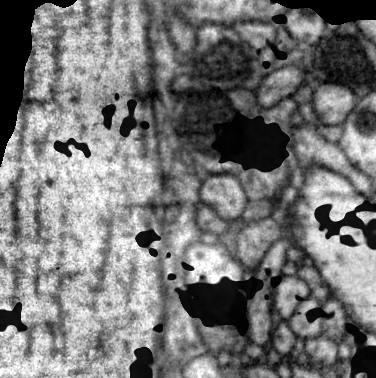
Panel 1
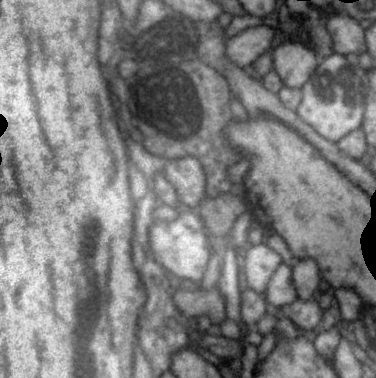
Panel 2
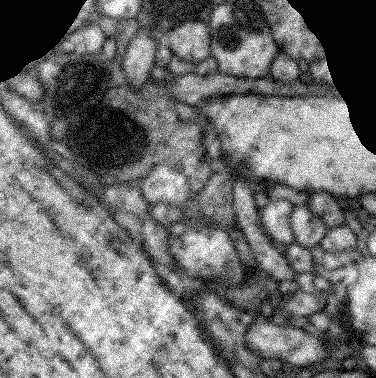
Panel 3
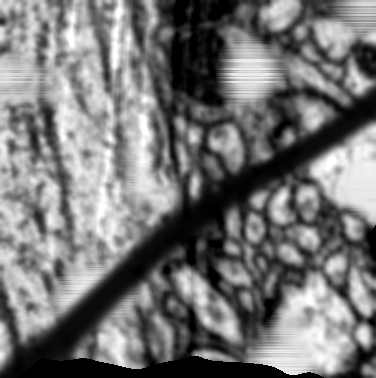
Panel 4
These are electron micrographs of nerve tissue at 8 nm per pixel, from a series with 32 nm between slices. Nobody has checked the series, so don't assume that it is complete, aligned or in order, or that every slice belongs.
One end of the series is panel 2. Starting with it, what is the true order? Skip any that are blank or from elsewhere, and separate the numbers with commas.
2, 4, 3, 1

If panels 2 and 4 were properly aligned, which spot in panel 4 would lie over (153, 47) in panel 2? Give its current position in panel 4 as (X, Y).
(187, 11)

